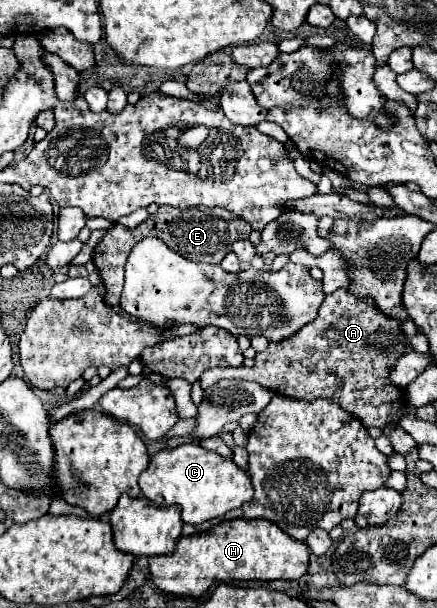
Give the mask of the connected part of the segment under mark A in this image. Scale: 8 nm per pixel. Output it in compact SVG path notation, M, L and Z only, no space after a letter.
M339 288L325 296L315 320L283 342L269 342L267 350L255 356L255 366L211 368L199 380L201 388L211 388L223 378L239 378L297 400L333 398L343 410L355 414L365 428L383 428L399 420L399 412L407 402L403 390L387 380L391 366L405 352L405 346L407 338L397 320L383 316L375 310L373 302L361 302L349 290Z

